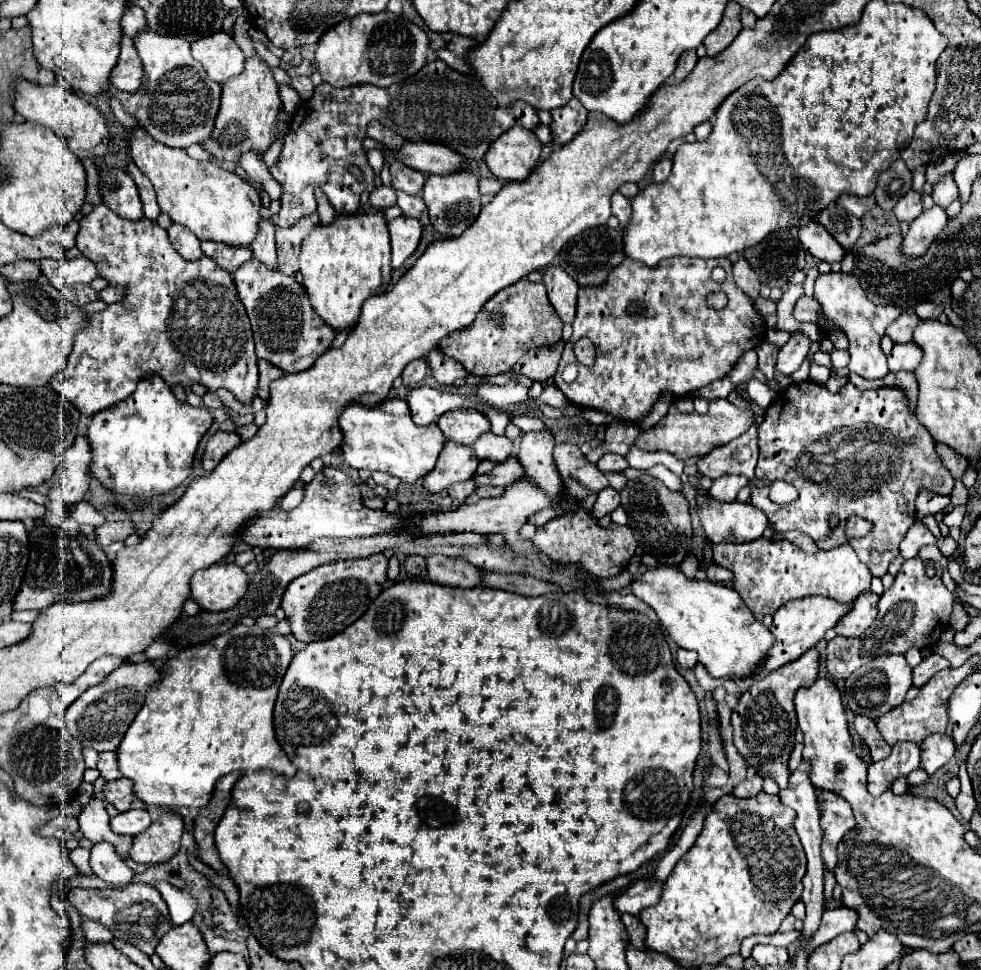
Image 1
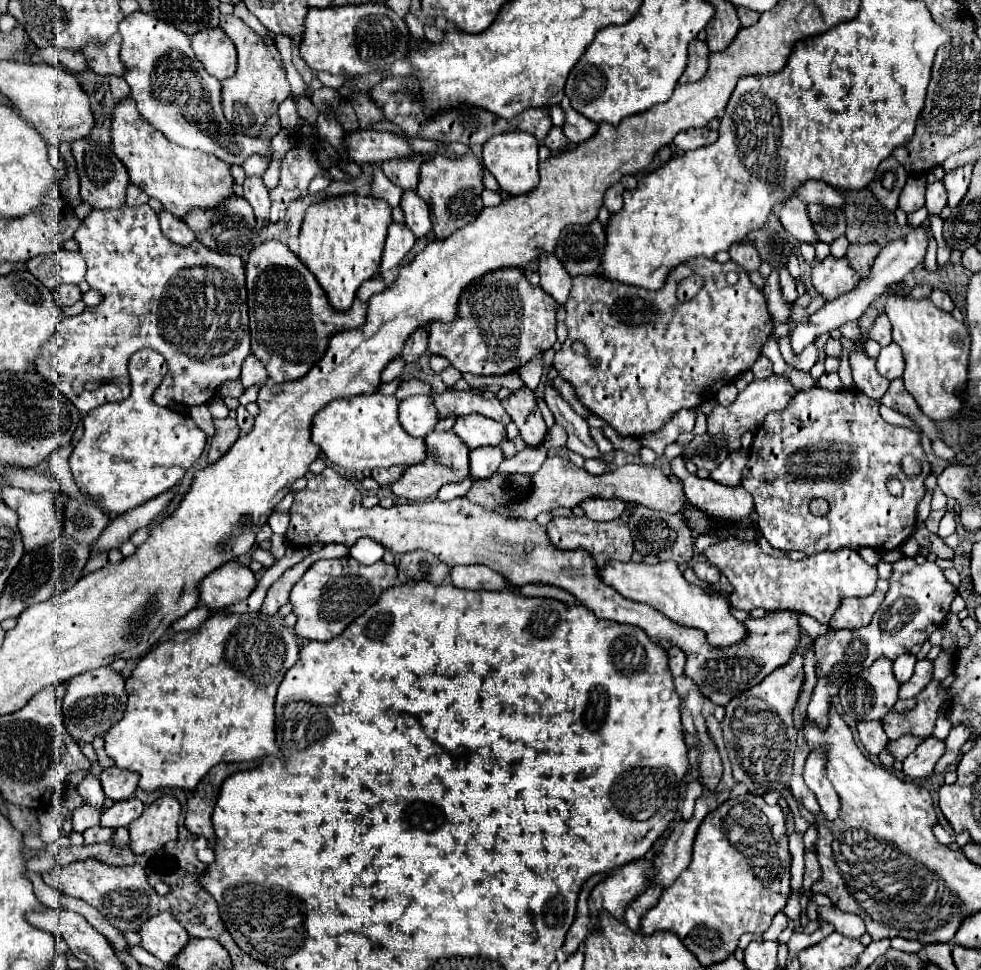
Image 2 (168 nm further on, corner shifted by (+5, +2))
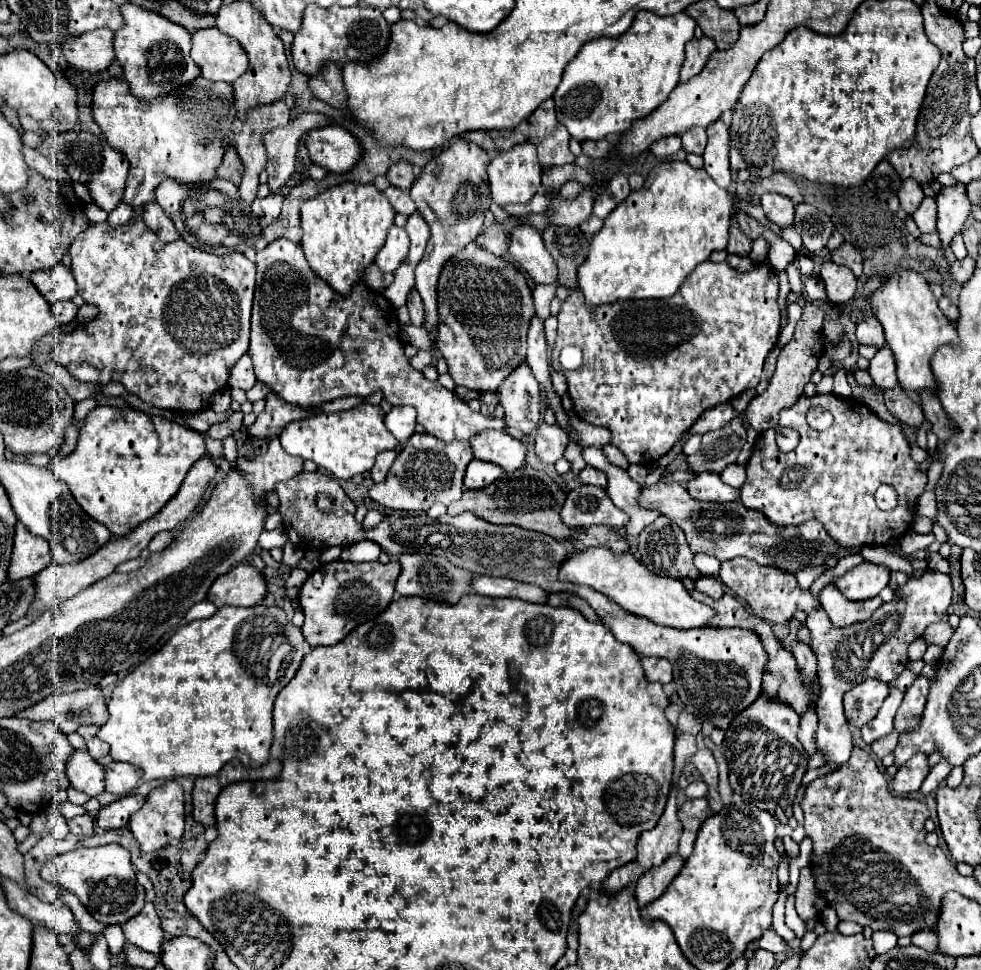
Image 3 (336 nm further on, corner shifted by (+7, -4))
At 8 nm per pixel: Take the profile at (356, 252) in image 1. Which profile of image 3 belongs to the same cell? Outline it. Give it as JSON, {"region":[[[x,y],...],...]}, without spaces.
{"region":[[[346,181],[326,189],[324,193],[308,199],[302,205],[302,249],[312,267],[312,271],[322,277],[334,291],[348,295],[352,285],[356,285],[364,269],[374,263],[388,229],[394,225],[394,207],[382,191],[372,183]]]}

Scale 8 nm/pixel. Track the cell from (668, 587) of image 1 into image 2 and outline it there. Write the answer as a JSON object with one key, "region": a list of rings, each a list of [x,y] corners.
{"region":[[[610,561],[600,571],[600,577],[604,579],[606,585],[612,585],[622,597],[638,601],[638,603],[648,603],[650,607],[660,611],[664,617],[668,617],[672,623],[680,627],[692,627],[692,629],[704,631],[706,641],[712,647],[726,647],[726,645],[730,647],[744,641],[748,635],[744,623],[734,619],[734,615],[730,613],[730,603],[726,601],[726,597],[710,589],[702,589],[688,583],[674,561],[656,563],[656,565],[634,563],[634,561],[628,561],[628,563]]]}

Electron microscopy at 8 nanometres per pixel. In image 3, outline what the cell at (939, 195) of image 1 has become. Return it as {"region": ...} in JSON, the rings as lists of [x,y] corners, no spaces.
{"region":[[[926,197],[918,211],[912,215],[914,223],[918,225],[920,233],[934,233],[936,231],[936,201]]]}

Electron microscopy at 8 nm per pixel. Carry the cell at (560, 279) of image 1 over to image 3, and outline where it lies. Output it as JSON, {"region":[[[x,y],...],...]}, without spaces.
{"region":[[[518,225],[510,229],[508,255],[510,261],[526,269],[526,273],[536,285],[556,283],[556,263],[548,255],[540,231],[532,229],[530,225]]]}

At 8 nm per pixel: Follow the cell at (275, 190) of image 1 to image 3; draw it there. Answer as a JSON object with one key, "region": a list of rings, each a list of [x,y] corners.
{"region":[[[134,3],[120,5],[120,11],[124,25],[114,33],[114,51],[124,69],[124,79],[136,97],[152,101],[156,95],[180,91],[180,87],[200,75],[200,69],[190,57],[190,33],[182,25]]]}

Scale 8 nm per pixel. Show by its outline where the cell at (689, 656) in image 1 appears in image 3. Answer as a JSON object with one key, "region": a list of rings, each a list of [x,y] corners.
{"region":[[[640,657],[640,663],[644,667],[644,675],[648,681],[658,681],[658,683],[670,683],[672,681],[672,667],[666,659]]]}

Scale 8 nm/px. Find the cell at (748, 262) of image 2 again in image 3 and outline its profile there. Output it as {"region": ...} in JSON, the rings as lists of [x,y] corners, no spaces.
{"region":[[[738,223],[730,225],[730,239],[728,239],[728,253],[736,253],[736,255],[748,255],[752,249],[752,241],[750,237],[746,237],[742,233],[742,229],[738,227]]]}

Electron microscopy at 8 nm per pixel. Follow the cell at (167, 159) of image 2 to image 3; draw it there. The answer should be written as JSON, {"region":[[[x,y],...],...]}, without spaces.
{"region":[[[110,77],[98,81],[92,89],[92,117],[106,141],[118,147],[130,163],[122,201],[134,209],[154,201],[154,189],[166,177],[182,183],[206,183],[214,179],[220,157],[224,157],[224,137],[240,129],[232,85],[204,77],[196,77],[180,95],[158,95],[154,103],[144,103],[132,95],[124,79]]]}

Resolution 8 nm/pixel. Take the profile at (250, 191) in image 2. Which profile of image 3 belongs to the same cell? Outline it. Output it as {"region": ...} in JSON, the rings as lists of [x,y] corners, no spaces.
{"region":[[[284,101],[268,103],[254,107],[244,117],[244,127],[236,133],[236,151],[244,163],[244,183],[240,185],[240,197],[248,205],[256,199],[258,189],[258,175],[266,167],[266,147],[264,147],[264,133],[286,125],[290,119],[290,109]]]}

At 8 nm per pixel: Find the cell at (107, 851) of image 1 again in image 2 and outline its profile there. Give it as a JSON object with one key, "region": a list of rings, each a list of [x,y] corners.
{"region":[[[90,827],[86,829],[84,833],[84,843],[86,845],[92,845],[92,843],[112,843],[112,835],[114,835],[114,829],[106,829],[106,827]]]}

